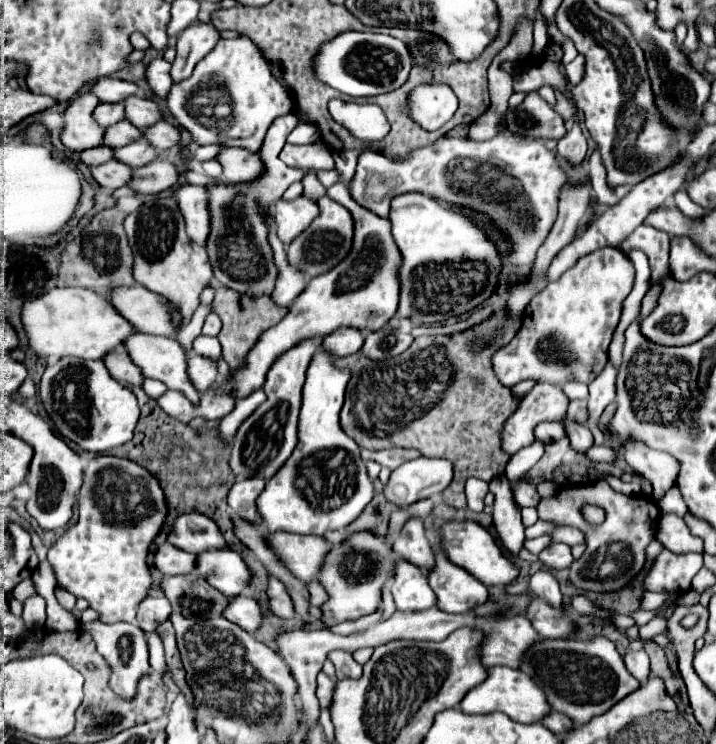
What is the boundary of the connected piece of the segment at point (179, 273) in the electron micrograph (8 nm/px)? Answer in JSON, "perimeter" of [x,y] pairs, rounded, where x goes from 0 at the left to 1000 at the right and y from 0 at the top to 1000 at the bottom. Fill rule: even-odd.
{"perimeter":[[[212,263],[173,296],[173,306],[190,344],[190,379],[243,406],[260,435],[279,409],[279,392],[296,376],[296,360],[288,336],[263,320],[246,269],[240,263]]]}

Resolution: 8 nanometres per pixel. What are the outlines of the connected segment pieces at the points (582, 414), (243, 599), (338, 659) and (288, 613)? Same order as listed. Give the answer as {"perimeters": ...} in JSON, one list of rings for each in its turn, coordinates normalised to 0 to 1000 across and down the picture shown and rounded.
{"perimeters":[[[[799,538],[793,546],[793,562],[804,565],[804,567],[821,567],[818,538]]],[[[346,798],[324,804],[324,812],[316,817],[313,831],[318,831],[321,836],[332,839],[335,844],[341,844],[344,849],[352,849],[352,852],[366,841],[366,833],[369,833],[363,812]]],[[[469,874],[469,876],[461,876],[461,887],[469,895],[469,911],[472,914],[480,914],[480,911],[503,911],[506,895],[492,884],[492,879],[478,876],[478,874]]],[[[385,774],[377,777],[374,804],[377,804],[380,823],[383,823],[385,828],[391,828],[391,831],[411,831],[411,812],[408,812],[408,804],[405,804],[399,788],[397,788]]]]}

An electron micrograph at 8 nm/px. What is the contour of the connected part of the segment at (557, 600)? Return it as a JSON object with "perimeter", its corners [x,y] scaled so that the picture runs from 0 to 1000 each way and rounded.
{"perimeter":[[[754,766],[749,769],[743,777],[740,777],[740,790],[743,796],[763,806],[765,812],[771,815],[779,815],[785,817],[785,798],[782,798],[782,788],[779,788],[779,780],[774,777],[774,772],[768,766]]]}

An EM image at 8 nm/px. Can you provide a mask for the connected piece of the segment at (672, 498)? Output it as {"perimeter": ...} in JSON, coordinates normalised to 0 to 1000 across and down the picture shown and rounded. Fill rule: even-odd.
{"perimeter":[[[933,659],[933,664],[925,669],[925,675],[919,680],[925,688],[941,688],[947,694],[955,694],[961,688],[961,680],[958,680],[950,659]]]}

